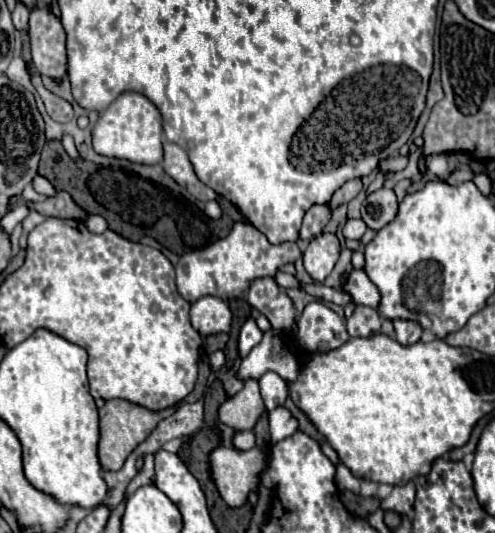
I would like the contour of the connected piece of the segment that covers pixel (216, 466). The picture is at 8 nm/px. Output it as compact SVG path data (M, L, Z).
M217 447L211 453L213 481L229 507L241 507L251 493L257 493L265 465L267 451L261 447L249 451Z

